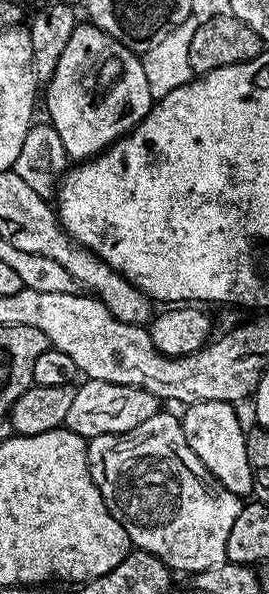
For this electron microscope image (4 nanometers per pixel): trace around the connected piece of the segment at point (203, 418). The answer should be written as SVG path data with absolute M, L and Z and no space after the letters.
M208 400L188 405L184 409L185 416L180 417L183 434L187 438L187 446L195 450L199 462L213 478L223 485L231 494L242 498L252 497L253 475L251 462L247 462L246 429L241 428L241 420L232 403L227 400Z

